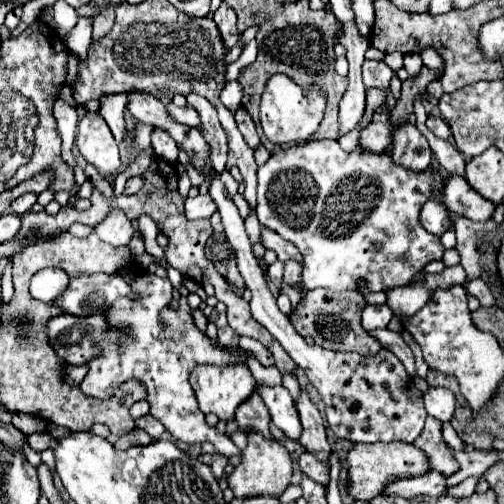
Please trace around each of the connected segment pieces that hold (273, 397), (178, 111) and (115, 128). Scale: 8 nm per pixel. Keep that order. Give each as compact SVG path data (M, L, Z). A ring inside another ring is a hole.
M258 383L258 393L266 403L266 409L270 413L270 419L276 427L280 427L288 439L298 441L300 439L300 419L298 419L298 411L294 405L294 399L290 397L288 389L282 385L276 387L268 387L268 385L260 385Z
M170 103L166 106L168 113L170 116L178 123L186 123L186 125L194 125L194 127L200 127L200 115L190 107L190 105L186 105L186 107L177 107Z
M108 95L100 99L100 115L106 119L118 143L124 143L130 139L126 131L126 121L124 121L126 101L128 101L128 95Z

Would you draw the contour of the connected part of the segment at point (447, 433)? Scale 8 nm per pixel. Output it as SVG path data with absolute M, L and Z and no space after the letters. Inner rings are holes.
M444 423L444 425L442 425L442 435L444 435L444 441L446 441L446 443L448 443L452 449L462 451L464 443L460 441L460 437L456 435L456 431L452 429L452 425L450 425L450 423Z

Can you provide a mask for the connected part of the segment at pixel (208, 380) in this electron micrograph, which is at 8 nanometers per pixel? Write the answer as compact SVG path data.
M200 365L190 375L192 389L196 391L196 399L200 403L202 413L214 413L220 421L232 421L240 403L252 397L256 391L256 379L252 377L246 365L230 365L230 367L216 367L216 365Z

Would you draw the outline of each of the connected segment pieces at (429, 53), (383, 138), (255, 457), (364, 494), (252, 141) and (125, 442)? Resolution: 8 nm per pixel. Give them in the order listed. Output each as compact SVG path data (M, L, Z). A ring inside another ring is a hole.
M424 47L424 49L420 51L420 55L422 55L424 65L428 65L428 69L438 69L438 67L442 67L442 57L436 53L434 47Z
M372 121L366 129L362 129L358 137L358 147L368 153L382 153L386 145L390 145L390 133L386 121Z
M248 431L248 447L242 451L242 463L228 477L228 487L234 491L234 497L248 499L260 495L280 497L284 489L290 485L292 477L292 459L282 443L276 439L264 439L262 435Z
M356 443L352 449L346 453L346 463L348 463L348 483L346 483L346 493L354 499L370 501L382 493L382 489L402 477L416 477L428 471L428 459L426 455L416 449L410 443L374 443L374 445L364 445Z
M238 109L238 111L236 111L236 123L238 123L238 129L240 129L242 135L244 135L244 141L246 141L252 149L256 149L256 147L260 145L260 137L258 137L258 133L256 133L256 127L254 127L252 117L250 117L244 109Z
M134 429L134 431L130 431L130 433L126 433L126 435L122 435L118 441L116 441L116 449L130 449L130 447L134 447L134 445L148 445L148 443L152 443L152 439L150 439L150 435L146 433L146 431L142 431L142 429Z

